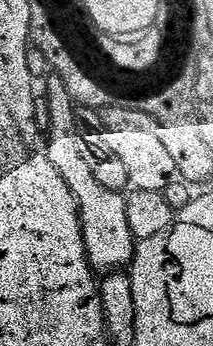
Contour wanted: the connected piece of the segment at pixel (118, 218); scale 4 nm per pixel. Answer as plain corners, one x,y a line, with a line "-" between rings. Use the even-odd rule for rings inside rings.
52,75
48,79
46,148
54,167
58,167
62,179
66,179
80,208
80,226
88,263
100,275
127,270
131,266
138,242
130,231
130,219
126,219
125,194
110,187
102,187
102,183
98,183
92,170
92,161
84,154
84,135
76,124
77,106
73,104
60,78

